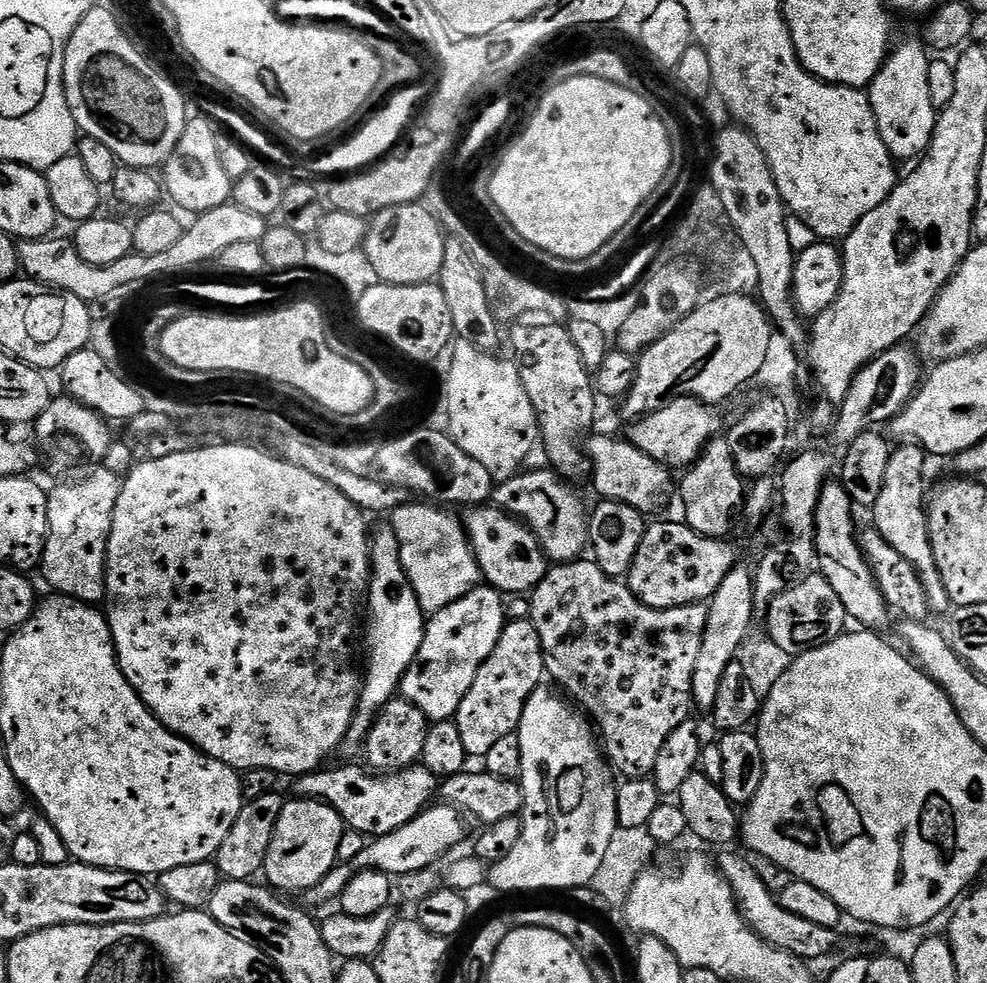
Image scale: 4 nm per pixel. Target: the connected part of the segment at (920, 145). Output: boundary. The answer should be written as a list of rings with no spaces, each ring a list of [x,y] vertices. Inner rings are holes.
[[[916,40],[898,44],[889,51],[884,65],[866,91],[874,110],[874,118],[878,122],[878,134],[882,134],[882,142],[886,142],[886,150],[892,155],[893,161],[915,161],[927,153],[938,115],[934,102],[930,102],[930,52],[923,43],[920,45]]]

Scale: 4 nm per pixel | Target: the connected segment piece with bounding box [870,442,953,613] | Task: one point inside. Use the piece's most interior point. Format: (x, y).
(901, 516)

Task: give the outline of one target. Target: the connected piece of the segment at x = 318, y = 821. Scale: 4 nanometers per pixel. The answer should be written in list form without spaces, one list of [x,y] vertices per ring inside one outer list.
[[[289,799],[278,818],[278,826],[266,854],[263,875],[268,876],[267,883],[281,893],[307,893],[336,867],[338,842],[342,842],[345,831],[344,819],[330,805],[323,804],[321,800]]]

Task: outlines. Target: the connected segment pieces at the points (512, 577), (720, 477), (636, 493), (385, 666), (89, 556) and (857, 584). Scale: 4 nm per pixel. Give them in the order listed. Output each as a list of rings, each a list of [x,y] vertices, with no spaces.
[[[472,506],[465,512],[468,513],[463,513],[462,516],[464,533],[468,535],[472,552],[476,556],[476,561],[480,567],[481,577],[491,587],[501,594],[509,594],[508,592],[528,594],[531,593],[533,588],[540,585],[542,578],[548,573],[550,561],[545,556],[538,538],[528,529],[523,520],[517,520],[511,512],[506,512],[504,509],[495,506]]]
[[[727,439],[709,440],[699,458],[681,476],[684,477],[678,480],[678,500],[680,496],[684,503],[683,523],[711,540],[727,537],[736,516],[738,520],[741,515],[746,499],[746,480],[734,466]]]
[[[596,435],[587,437],[586,455],[590,461],[590,481],[596,487],[597,497],[616,504],[628,504],[645,514],[658,511],[671,496],[673,499],[674,476],[672,480],[673,473],[665,465],[638,450],[626,438],[619,440],[616,436]]]
[[[384,526],[371,533],[370,536],[370,551],[372,554],[372,578],[368,582],[368,594],[366,597],[366,616],[368,612],[368,668],[366,664],[366,671],[362,676],[362,687],[360,689],[360,704],[356,707],[356,716],[352,720],[352,728],[348,731],[347,743],[349,745],[356,744],[356,746],[363,745],[364,737],[368,735],[368,732],[372,728],[372,723],[376,721],[376,715],[382,711],[382,709],[388,705],[388,701],[393,699],[400,691],[400,683],[402,678],[406,674],[408,667],[414,662],[414,658],[418,654],[418,646],[422,646],[422,638],[424,637],[424,626],[426,623],[426,614],[420,608],[418,598],[414,594],[414,586],[410,586],[410,578],[406,578],[406,570],[400,564],[400,547],[398,546],[398,538],[394,534],[394,530],[391,526]]]
[[[108,466],[93,467],[76,479],[80,478],[73,484],[60,482],[56,489],[48,492],[48,541],[42,569],[53,593],[96,606],[106,596],[108,539],[122,480]]]
[[[825,483],[818,498],[816,510],[816,564],[819,575],[834,586],[834,594],[842,598],[842,606],[848,611],[849,617],[857,620],[864,630],[884,630],[890,617],[888,602],[876,581],[876,575],[868,565],[868,557],[860,549],[858,527],[852,517],[854,505],[850,494],[843,483]]]

